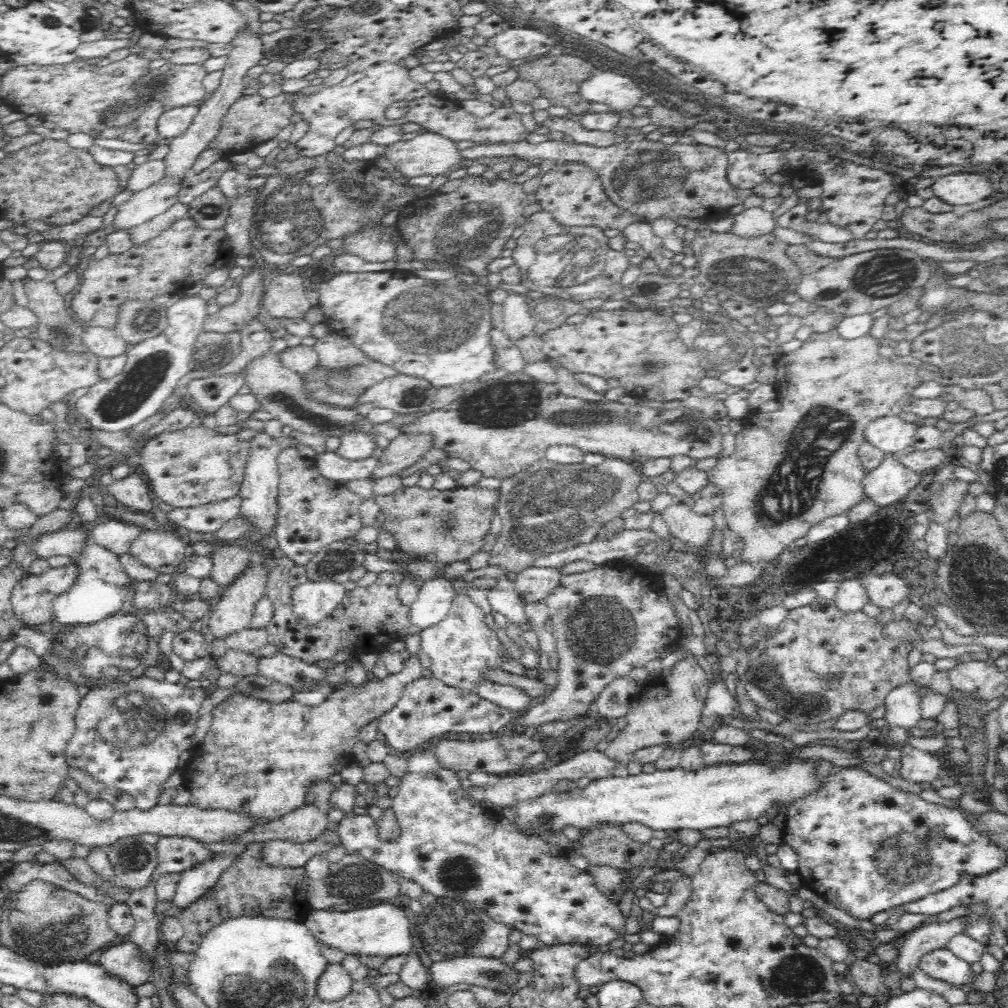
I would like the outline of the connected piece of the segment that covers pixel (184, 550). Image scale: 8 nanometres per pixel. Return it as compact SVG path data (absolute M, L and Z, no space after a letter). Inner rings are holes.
M163 528L142 530L132 542L129 552L143 565L158 570L159 574L175 575L182 569L190 550L187 542Z

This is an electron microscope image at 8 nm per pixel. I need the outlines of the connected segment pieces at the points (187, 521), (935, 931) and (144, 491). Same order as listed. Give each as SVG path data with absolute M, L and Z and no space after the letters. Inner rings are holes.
M236 494L218 503L210 502L190 508L173 508L167 514L167 518L176 528L182 527L192 532L214 533L237 516L240 505L241 498Z
M957 918L947 922L932 922L923 924L918 929L909 932L901 941L897 955L897 973L900 976L910 976L919 968L921 956L931 949L943 949L955 935L963 932L962 921Z
M135 471L123 479L112 482L106 490L112 494L115 502L146 514L153 508L150 491L149 483Z

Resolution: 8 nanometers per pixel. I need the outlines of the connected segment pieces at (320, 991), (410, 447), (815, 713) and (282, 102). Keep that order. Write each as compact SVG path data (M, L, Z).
M328 963L318 977L317 996L324 1001L342 1000L351 991L353 981L342 963Z
M400 433L387 442L383 454L378 458L377 465L369 477L372 482L379 478L398 475L407 466L418 462L418 459L432 446L434 436L430 433Z
M816 597L814 601L810 601L810 604L806 606L800 606L794 609L790 609L785 619L773 630L770 638L764 642L764 650L762 654L755 660L750 662L750 666L744 673L744 684L746 692L750 697L750 700L758 706L766 708L766 710L773 710L779 715L782 715L785 720L790 720L791 723L798 725L810 725L811 723L822 723L830 720L830 718L838 719L844 712L848 710L861 711L869 714L874 711L875 708L883 707L886 695L889 694L893 688L901 687L902 684L910 681L910 656L914 650L917 650L917 644L920 643L916 640L913 641L900 641L898 639L892 639L884 634L884 624L879 623L875 617L868 617L862 611L858 612L842 612L835 603L834 599L826 599L825 597Z
M286 92L272 98L264 98L258 93L242 95L222 118L220 130L216 138L209 143L209 148L228 150L228 152L246 152L252 151L259 144L274 138L282 128L290 124L294 96L296 93Z

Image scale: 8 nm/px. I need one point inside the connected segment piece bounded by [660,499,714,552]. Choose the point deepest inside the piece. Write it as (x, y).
(694, 530)

